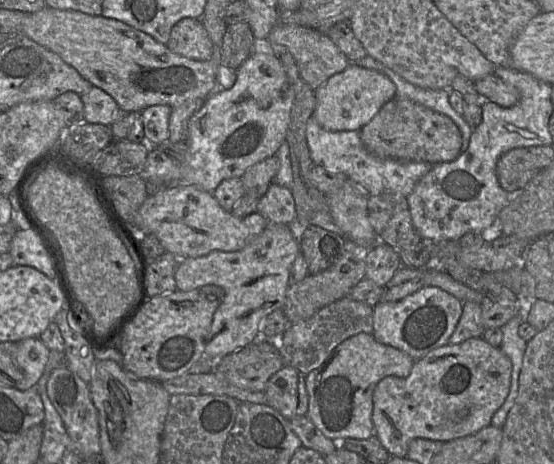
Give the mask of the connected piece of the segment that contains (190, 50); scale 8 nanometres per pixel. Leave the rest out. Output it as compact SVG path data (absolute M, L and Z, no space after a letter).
M183 18L174 24L165 45L171 52L192 60L207 61L212 56L212 42L198 18Z

